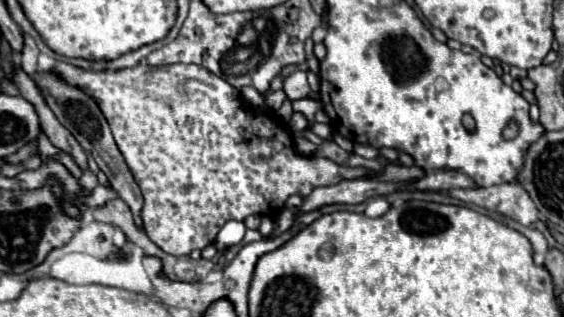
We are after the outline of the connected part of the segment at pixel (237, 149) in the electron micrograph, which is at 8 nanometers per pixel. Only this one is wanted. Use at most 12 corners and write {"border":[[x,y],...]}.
{"border":[[199,65],[53,73],[95,99],[177,257],[373,171],[299,155]]}

